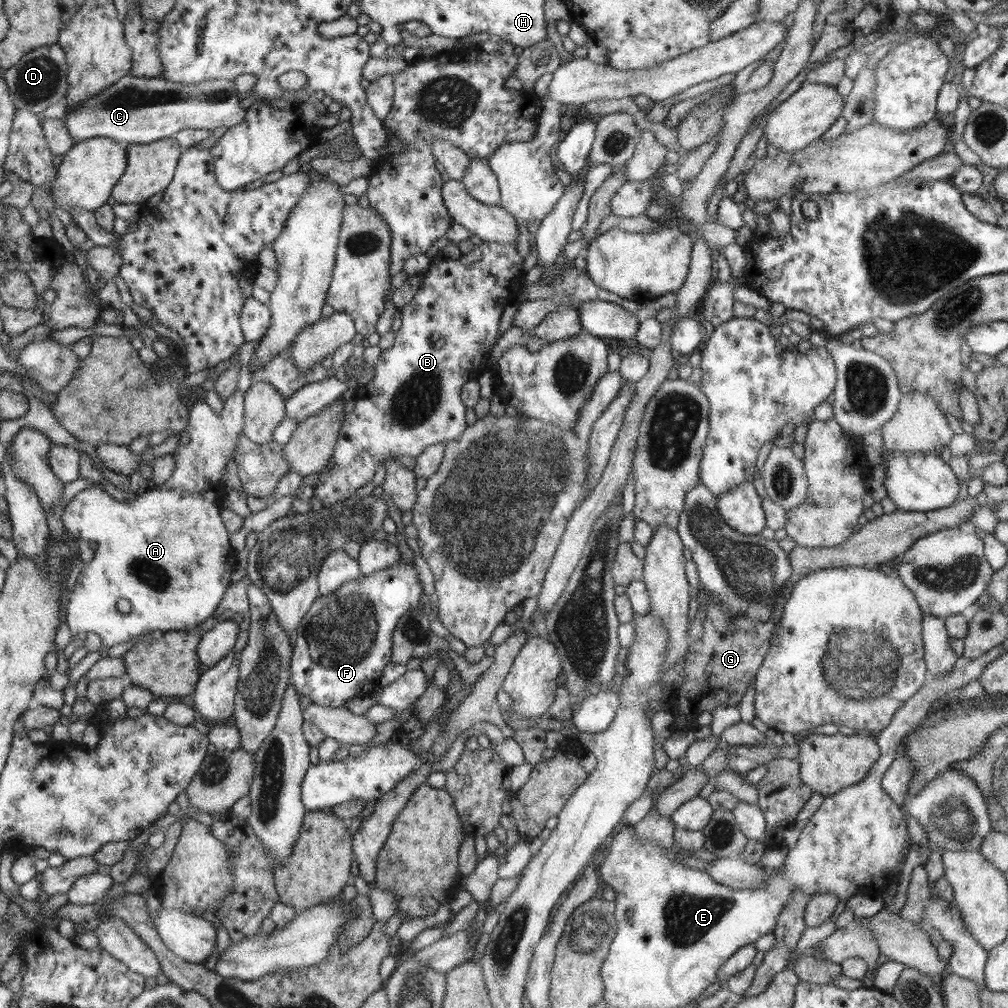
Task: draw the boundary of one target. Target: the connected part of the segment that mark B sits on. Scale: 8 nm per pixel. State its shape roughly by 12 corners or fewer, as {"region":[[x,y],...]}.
{"region":[[514,245],[430,258],[313,488],[466,431],[527,272]]}

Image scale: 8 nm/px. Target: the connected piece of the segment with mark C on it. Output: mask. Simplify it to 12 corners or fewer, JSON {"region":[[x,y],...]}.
{"region":[[128,73],[62,119],[125,146],[243,121],[233,80]]}

